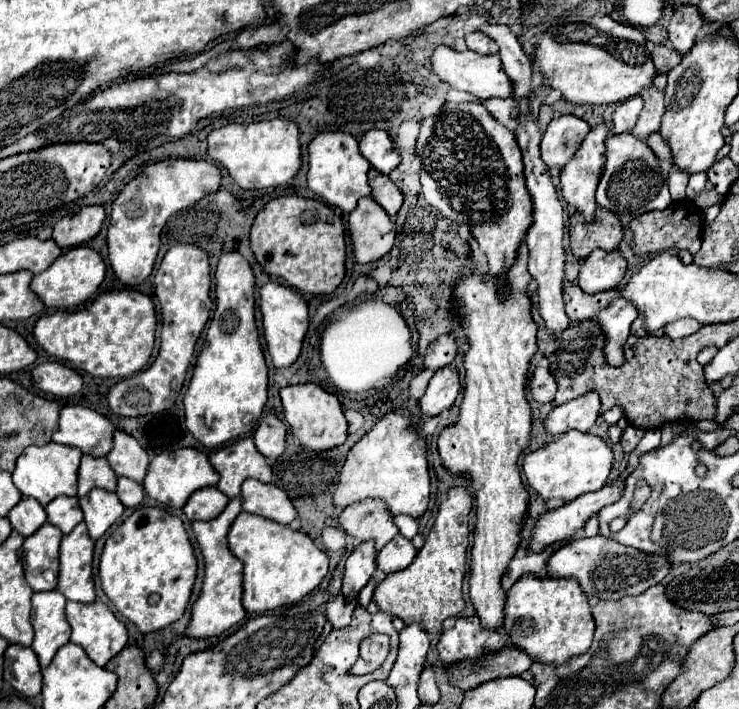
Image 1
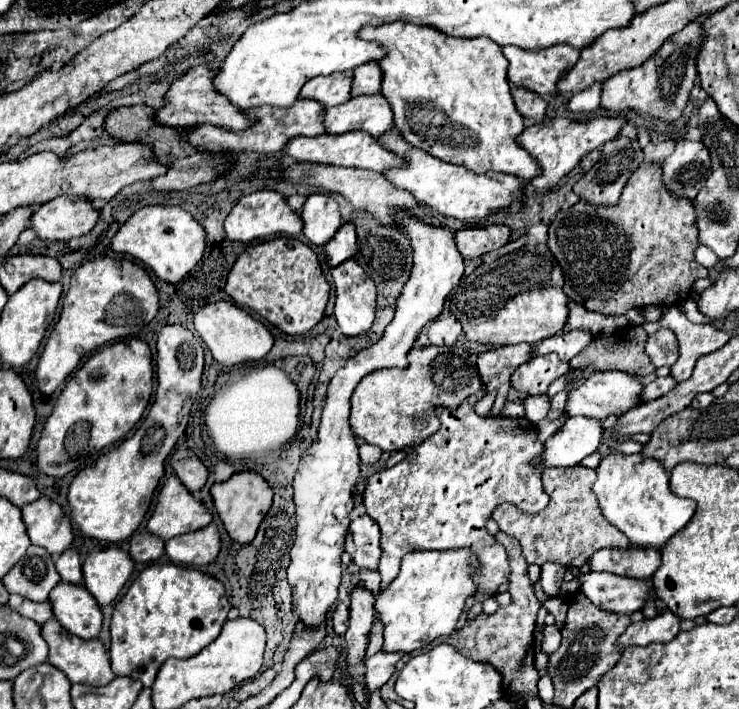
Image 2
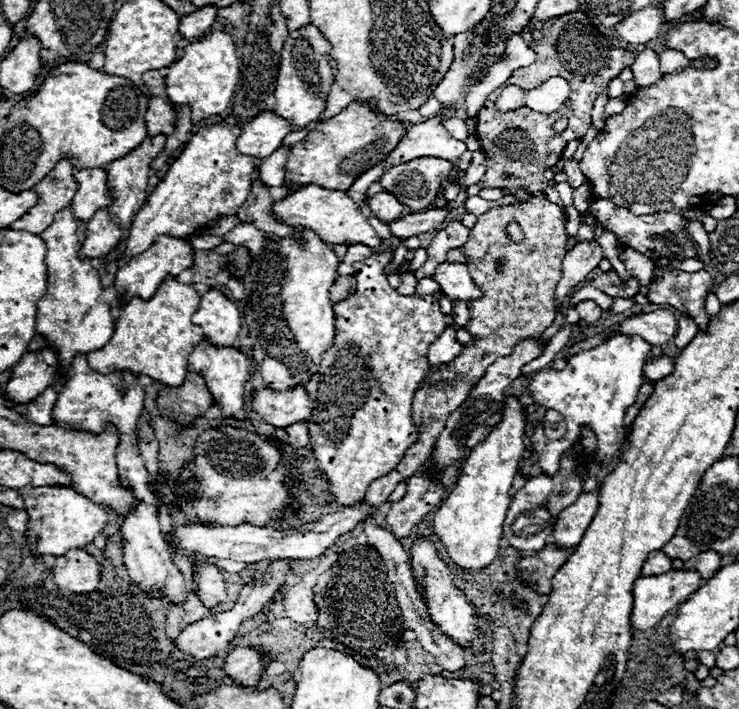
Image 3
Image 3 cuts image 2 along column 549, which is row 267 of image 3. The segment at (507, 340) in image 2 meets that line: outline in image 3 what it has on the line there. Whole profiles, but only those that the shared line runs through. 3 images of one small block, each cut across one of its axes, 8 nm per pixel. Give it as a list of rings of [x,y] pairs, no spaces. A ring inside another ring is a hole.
[[[240,222],[234,230],[222,236],[226,242],[234,246],[246,246],[250,252],[250,268],[244,276],[244,286],[248,296],[244,300],[244,320],[252,340],[252,358],[260,366],[264,384],[272,390],[294,388],[310,380],[314,372],[318,372],[320,354],[334,344],[334,310],[330,302],[330,286],[340,278],[338,264],[340,258],[334,254],[332,246],[322,242],[316,232],[306,228],[302,232],[302,240],[306,244],[298,244],[296,238],[282,238],[276,234],[266,234],[258,230],[254,224]]]

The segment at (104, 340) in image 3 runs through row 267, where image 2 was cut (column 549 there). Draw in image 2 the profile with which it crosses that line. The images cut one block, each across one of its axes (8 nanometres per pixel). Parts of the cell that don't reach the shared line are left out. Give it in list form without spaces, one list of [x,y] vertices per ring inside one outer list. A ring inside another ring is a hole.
[[[566,44],[548,46],[548,48],[540,48],[540,50],[522,50],[522,48],[516,48],[516,46],[504,46],[502,54],[510,62],[510,66],[508,66],[510,84],[528,88],[528,90],[532,90],[540,96],[548,96],[548,94],[556,94],[556,80],[562,78],[578,62],[580,50],[566,46]]]

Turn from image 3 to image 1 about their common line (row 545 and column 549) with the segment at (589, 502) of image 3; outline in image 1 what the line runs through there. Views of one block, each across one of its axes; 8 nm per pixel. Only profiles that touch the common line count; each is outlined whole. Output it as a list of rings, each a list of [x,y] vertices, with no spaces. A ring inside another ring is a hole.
[[[594,536],[594,538],[572,540],[570,544],[560,546],[548,558],[546,568],[550,578],[576,578],[588,598],[618,600],[624,596],[642,594],[650,586],[658,584],[670,572],[670,562],[662,556],[644,554],[638,552],[636,548],[622,546],[610,538]]]

